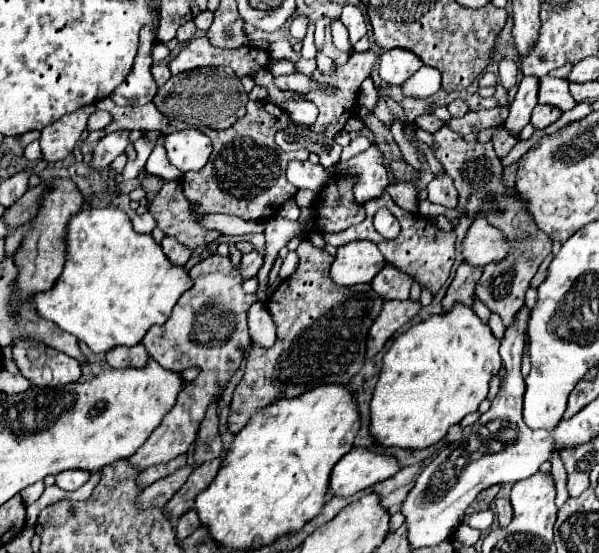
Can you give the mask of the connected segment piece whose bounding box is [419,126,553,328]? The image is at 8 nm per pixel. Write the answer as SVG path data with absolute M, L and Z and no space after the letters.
M443 126L435 134L435 142L437 142L437 146L433 148L435 158L445 168L449 168L449 176L453 178L455 188L459 192L459 204L457 204L457 208L449 210L449 208L433 204L429 200L421 200L419 202L419 214L427 216L427 218L435 218L435 216L443 214L449 220L459 220L463 216L469 216L471 220L475 220L477 216L485 216L491 226L495 226L509 240L513 240L509 258L503 260L497 266L485 266L483 276L481 276L479 284L477 284L477 290L475 290L475 296L491 312L499 314L501 320L503 320L503 326L509 328L509 324L513 324L513 316L519 312L519 308L523 308L523 298L525 298L525 292L529 288L529 282L535 276L543 258L551 252L553 242L549 240L549 236L545 232L541 232L535 226L533 218L529 216L525 206L515 198L515 194L505 196L507 188L501 180L501 174L503 174L501 160L495 156L491 142L487 142L487 144L465 142L457 132L449 130L447 126Z

